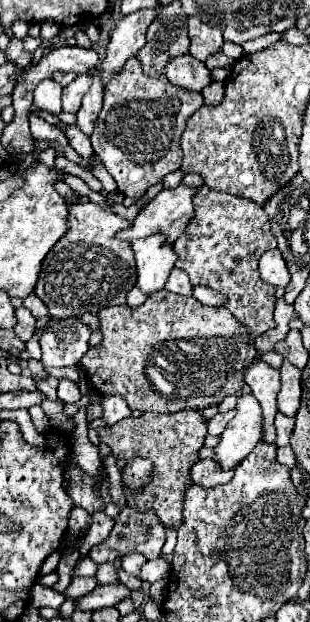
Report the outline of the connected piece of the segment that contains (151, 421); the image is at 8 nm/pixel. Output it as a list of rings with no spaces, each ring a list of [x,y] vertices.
[[[183,410],[175,414],[141,414],[139,418],[123,418],[113,426],[99,428],[99,438],[107,444],[115,456],[115,460],[123,460],[129,464],[135,456],[143,456],[154,464],[152,480],[141,492],[132,493],[122,483],[125,498],[130,506],[137,506],[139,510],[155,510],[159,520],[165,526],[181,526],[183,522],[183,492],[191,484],[189,468],[197,462],[197,450],[203,446],[207,436],[205,428],[207,420],[201,418],[197,410]]]

